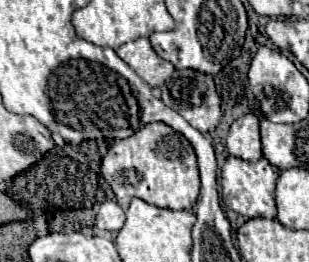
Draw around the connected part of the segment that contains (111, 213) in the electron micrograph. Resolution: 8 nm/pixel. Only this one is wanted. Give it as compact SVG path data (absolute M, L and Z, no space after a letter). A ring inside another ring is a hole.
M112 200L102 202L100 210L96 214L96 226L100 230L108 230L108 232L120 230L124 226L124 210Z

